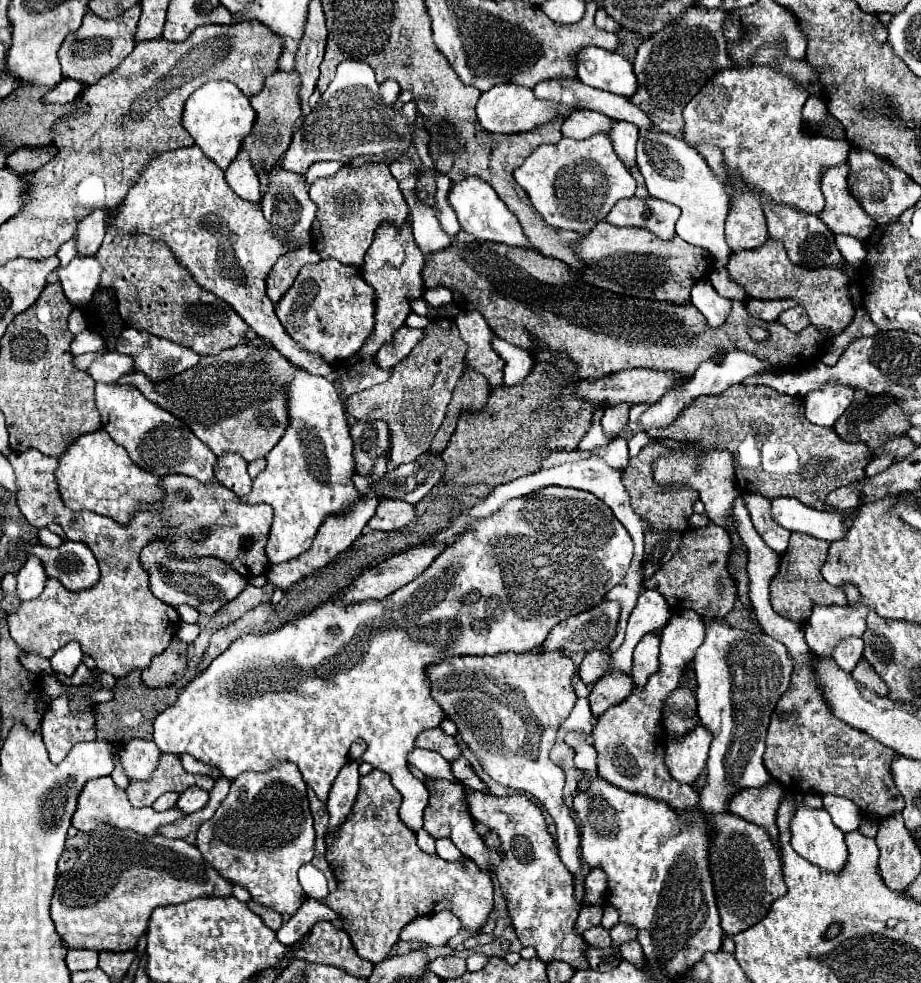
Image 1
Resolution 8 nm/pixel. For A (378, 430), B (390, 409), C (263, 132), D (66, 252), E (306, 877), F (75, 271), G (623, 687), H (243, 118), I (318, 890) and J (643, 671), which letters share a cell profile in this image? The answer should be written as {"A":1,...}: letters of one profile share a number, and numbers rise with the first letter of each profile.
{"A":1,"B":2,"C":3,"D":4,"E":5,"F":6,"G":7,"H":8,"I":5,"J":9}

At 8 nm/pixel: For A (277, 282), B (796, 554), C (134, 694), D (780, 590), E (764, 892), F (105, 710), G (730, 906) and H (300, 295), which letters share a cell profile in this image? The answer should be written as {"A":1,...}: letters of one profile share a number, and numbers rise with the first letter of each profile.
{"A":1,"B":2,"C":3,"D":2,"E":4,"F":3,"G":4,"H":5}

